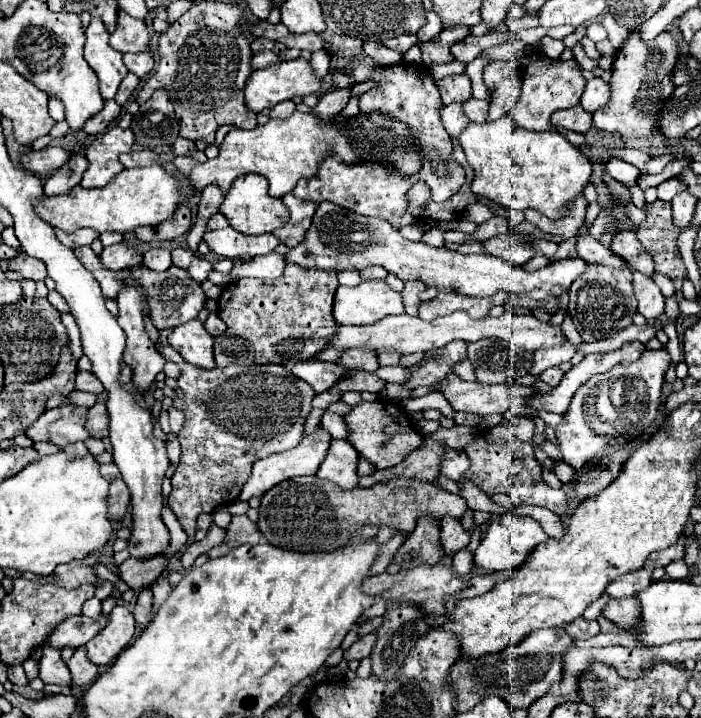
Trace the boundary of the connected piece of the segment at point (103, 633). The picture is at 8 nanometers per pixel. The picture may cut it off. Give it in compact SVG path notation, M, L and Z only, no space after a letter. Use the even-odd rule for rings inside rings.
M116 604L110 612L110 620L86 646L90 662L98 666L108 666L116 660L116 656L132 642L136 630L134 616L128 606Z

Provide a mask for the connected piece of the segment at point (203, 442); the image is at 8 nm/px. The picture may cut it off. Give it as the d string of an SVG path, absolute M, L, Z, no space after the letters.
M164 346L160 354L180 368L178 386L182 398L176 398L174 406L186 416L178 434L182 458L172 476L168 506L176 514L184 532L192 536L198 514L212 512L238 498L256 460L294 448L300 442L304 420L316 392L282 364L236 364L204 370L184 362L172 346Z

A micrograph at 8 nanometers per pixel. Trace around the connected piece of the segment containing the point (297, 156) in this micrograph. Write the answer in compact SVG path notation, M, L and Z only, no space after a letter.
M296 110L286 120L268 120L264 126L256 126L254 130L230 130L224 138L224 144L220 146L220 154L214 160L200 164L194 158L178 156L174 158L174 166L184 176L188 176L198 190L208 184L218 184L222 192L226 192L238 176L256 172L268 180L268 194L282 198L284 194L294 190L298 180L316 176L320 162L328 154L334 154L346 164L378 162L394 170L402 170L406 176L412 176L422 168L418 142L414 140L408 126L404 126L404 122L400 120L388 118L380 112L360 112L354 118L336 114L332 120L322 120L314 112L304 114L300 110Z

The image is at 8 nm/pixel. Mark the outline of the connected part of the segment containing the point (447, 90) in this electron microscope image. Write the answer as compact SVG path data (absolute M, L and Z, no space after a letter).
M454 74L454 76L446 76L442 80L436 80L440 94L442 94L442 102L444 104L452 104L452 102L466 102L472 96L472 88L470 88L470 78L466 74Z

